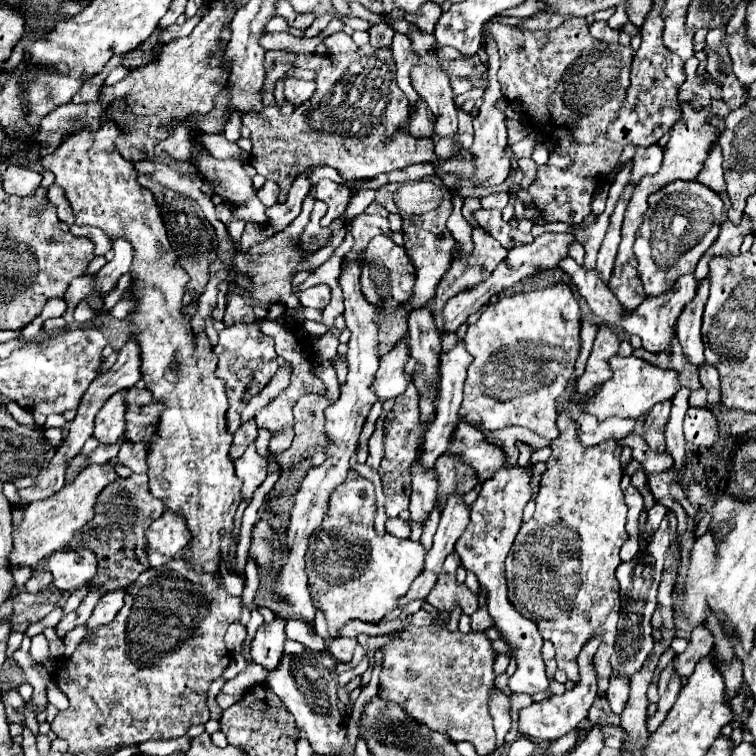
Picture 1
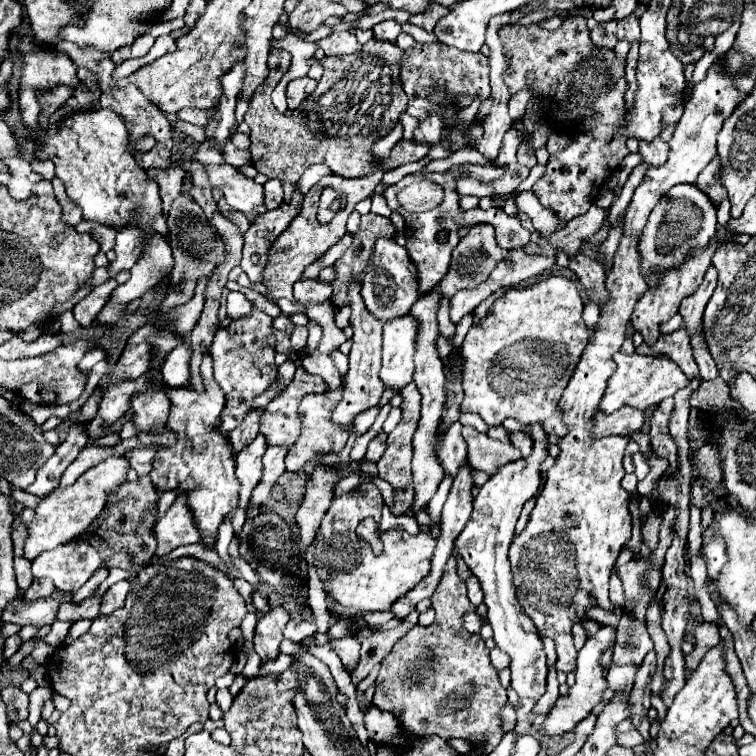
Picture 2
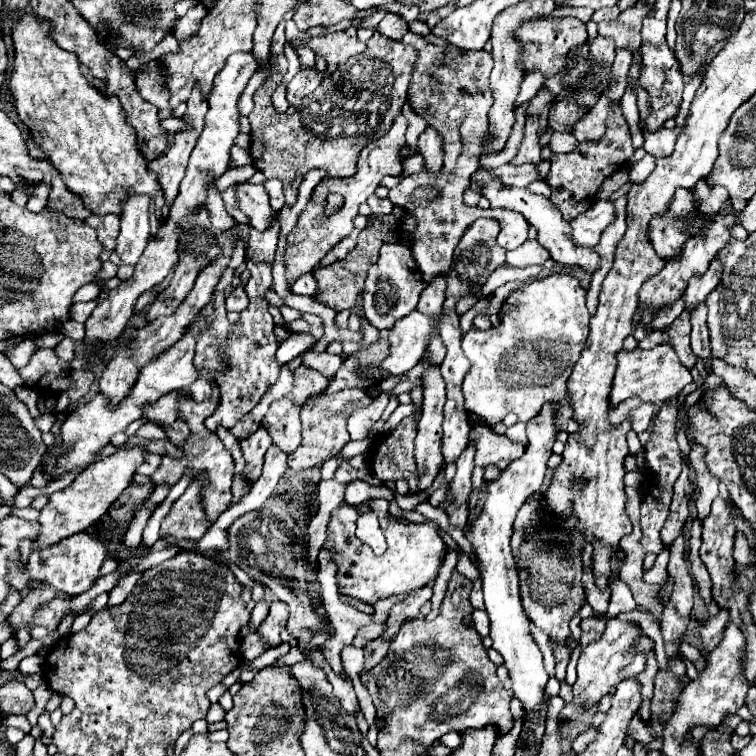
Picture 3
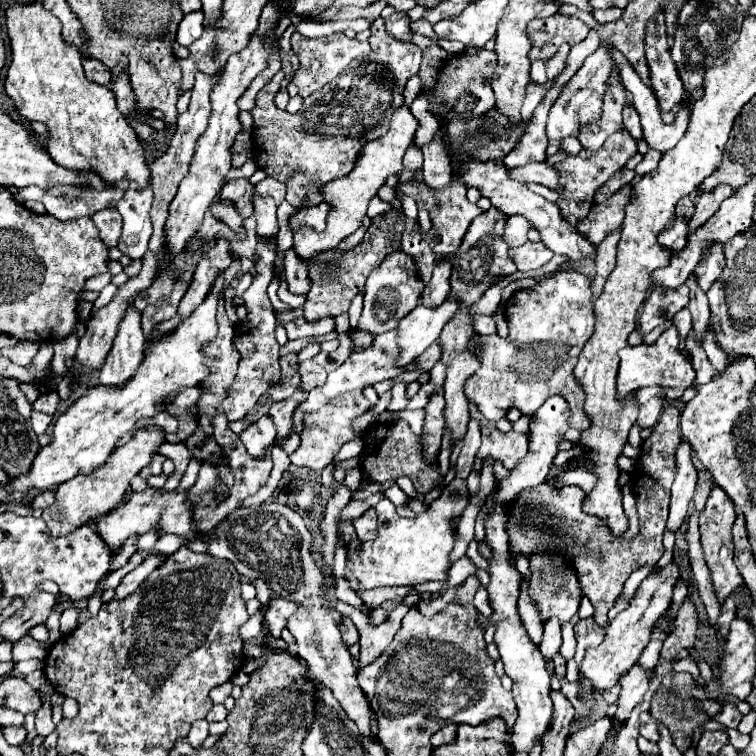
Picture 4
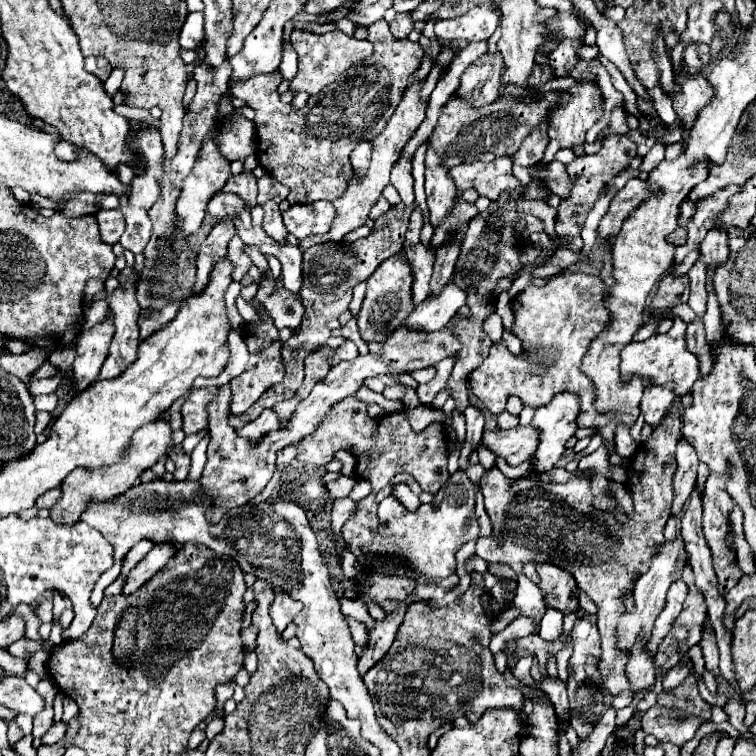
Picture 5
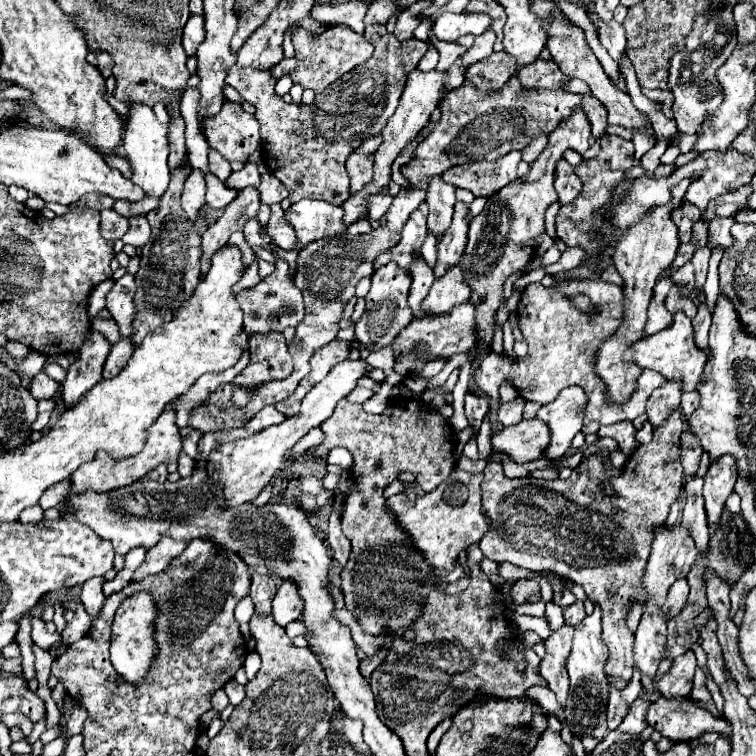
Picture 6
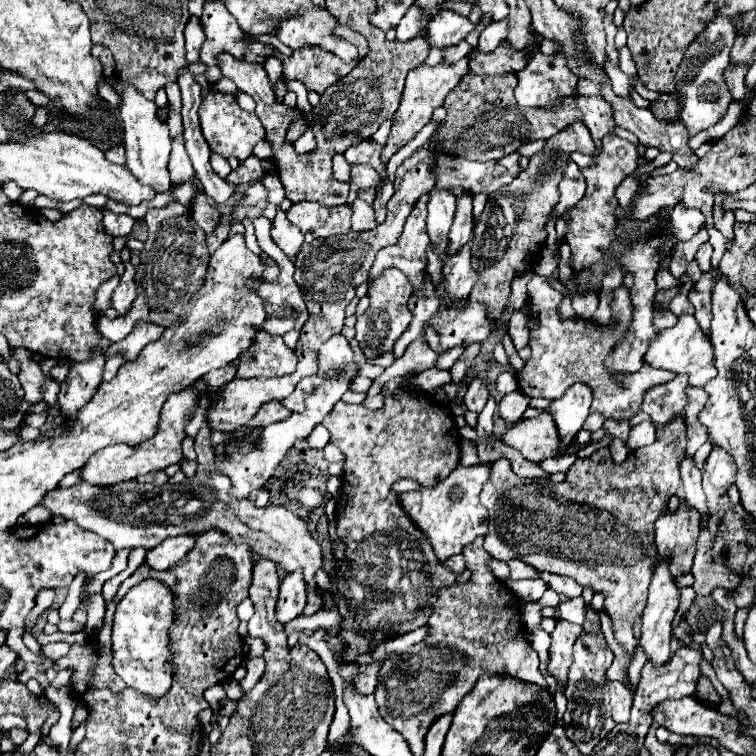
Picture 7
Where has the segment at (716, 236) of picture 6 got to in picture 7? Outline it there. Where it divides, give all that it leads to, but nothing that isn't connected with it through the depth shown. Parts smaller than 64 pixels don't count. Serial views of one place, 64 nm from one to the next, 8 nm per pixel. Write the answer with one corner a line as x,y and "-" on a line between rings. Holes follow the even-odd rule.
716,192
714,194
714,224
716,228
726,236
726,238
734,238
734,210
726,210
724,208
724,200
728,198
726,192

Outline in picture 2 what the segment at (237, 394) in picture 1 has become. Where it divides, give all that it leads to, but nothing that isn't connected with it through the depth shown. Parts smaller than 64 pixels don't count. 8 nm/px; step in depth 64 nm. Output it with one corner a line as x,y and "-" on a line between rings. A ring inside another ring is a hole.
252,308
250,316
234,320
222,334
214,336
210,354
214,358
214,378
226,394
224,412
220,414
218,430
232,432
244,416
252,410
252,400
268,390
268,386
278,378
278,368
274,364
274,334
272,318
258,308

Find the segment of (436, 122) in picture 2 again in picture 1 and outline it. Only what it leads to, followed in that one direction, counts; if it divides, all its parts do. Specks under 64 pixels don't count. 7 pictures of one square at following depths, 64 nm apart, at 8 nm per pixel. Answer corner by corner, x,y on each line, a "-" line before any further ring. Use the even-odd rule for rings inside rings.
420,100
416,114
410,116
410,134
414,138
432,138
432,124
436,124
436,118
428,112
426,102

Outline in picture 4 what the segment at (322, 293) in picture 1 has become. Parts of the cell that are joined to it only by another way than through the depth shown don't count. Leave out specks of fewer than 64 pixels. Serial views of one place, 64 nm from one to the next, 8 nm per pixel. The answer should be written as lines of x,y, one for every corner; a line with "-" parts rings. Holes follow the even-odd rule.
292,248
284,252
282,260
284,260
284,276
288,282
288,290
292,294
306,294
310,290
310,280
308,280
308,270
304,260
298,260

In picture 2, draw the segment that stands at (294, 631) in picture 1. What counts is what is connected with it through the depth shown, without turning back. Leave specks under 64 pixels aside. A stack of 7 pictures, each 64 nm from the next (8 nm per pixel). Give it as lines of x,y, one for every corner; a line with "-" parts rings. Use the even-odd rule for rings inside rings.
290,619
283,630
285,639
300,643
315,633
315,624
309,621

